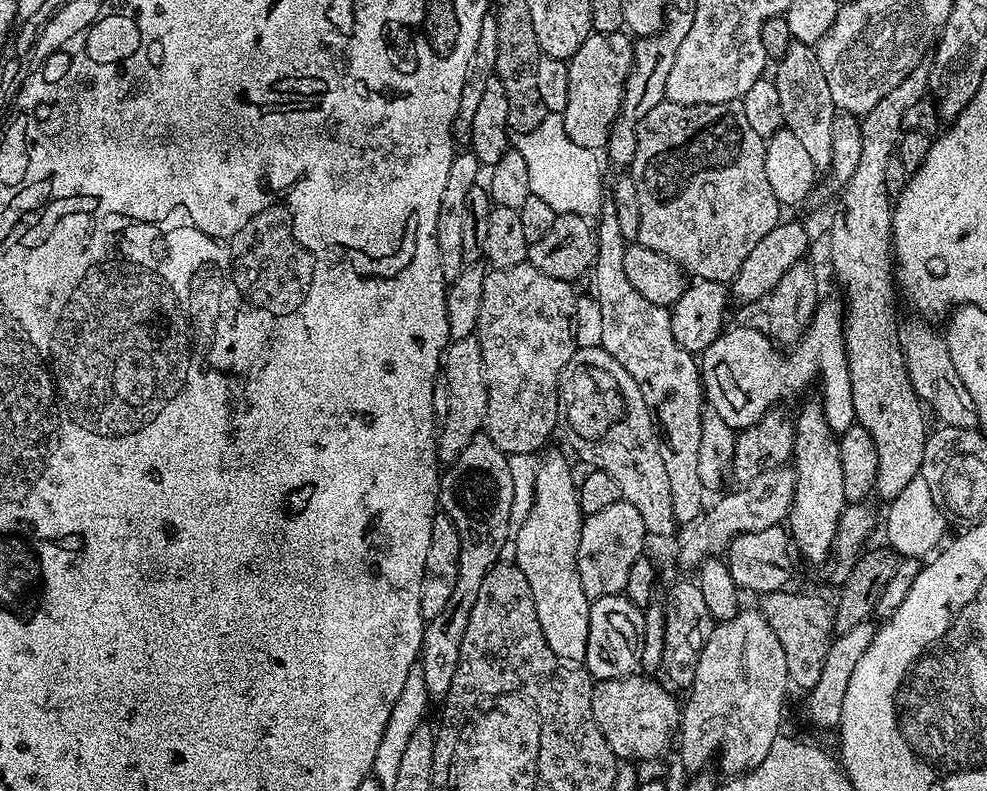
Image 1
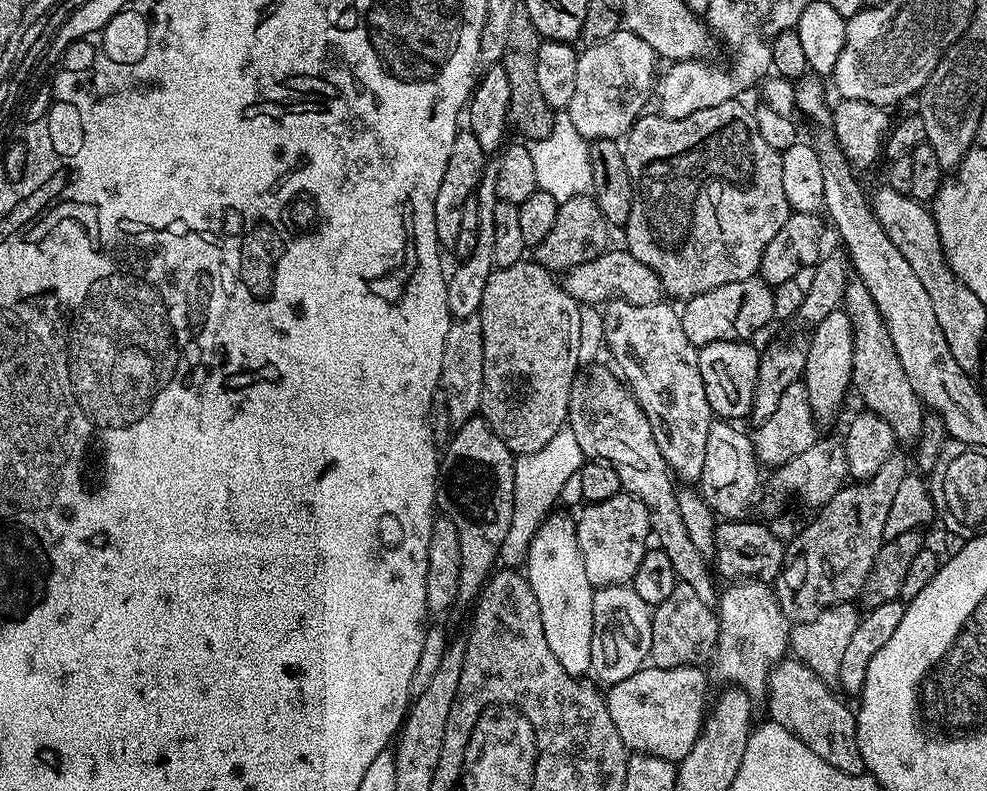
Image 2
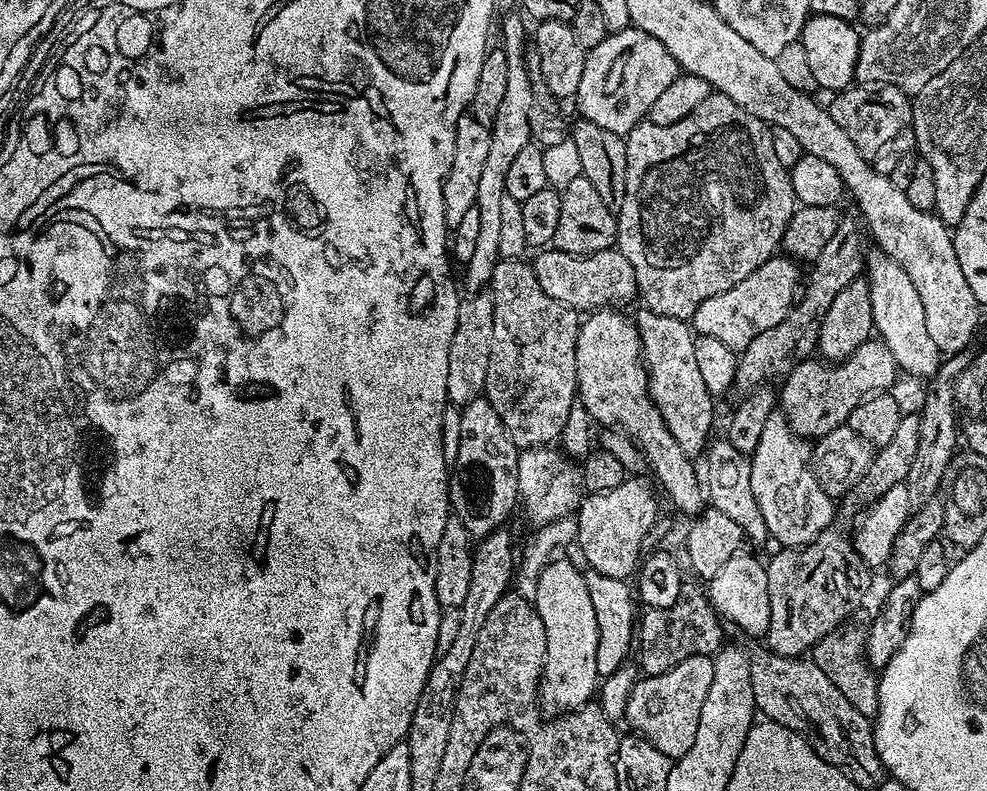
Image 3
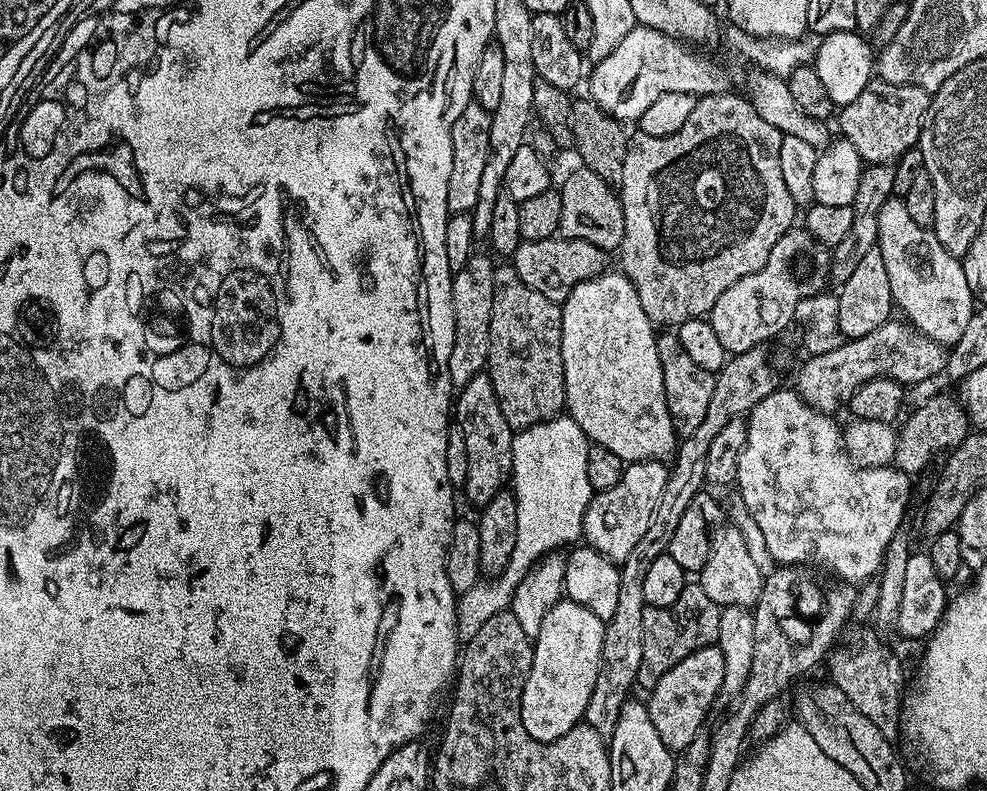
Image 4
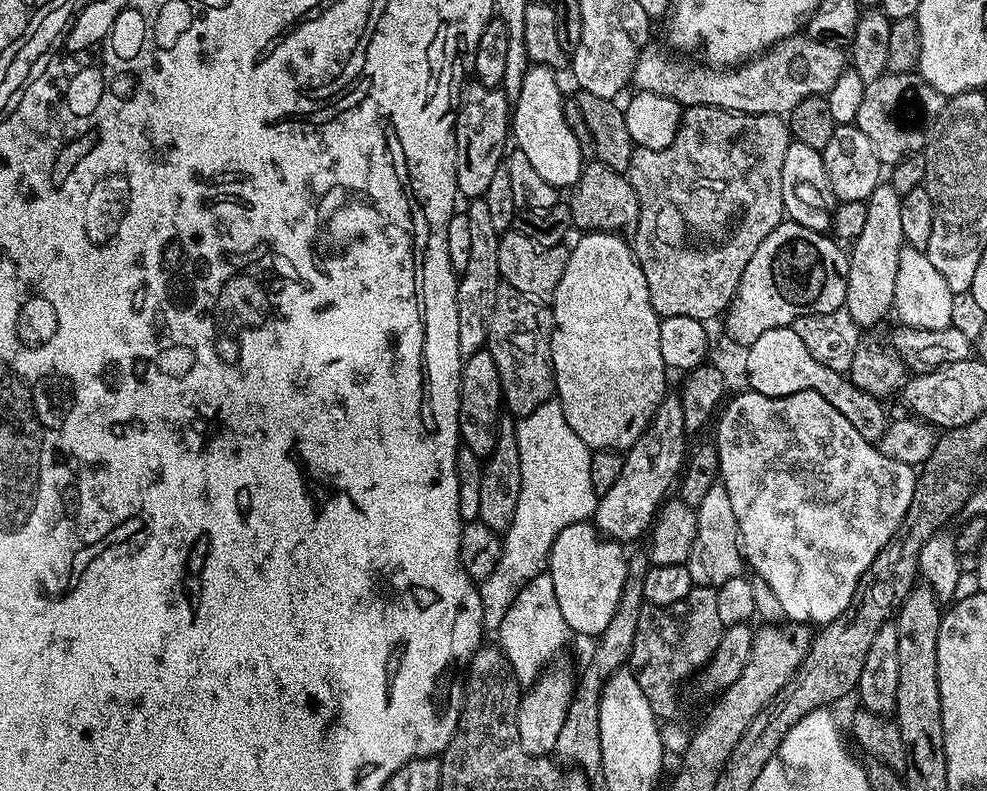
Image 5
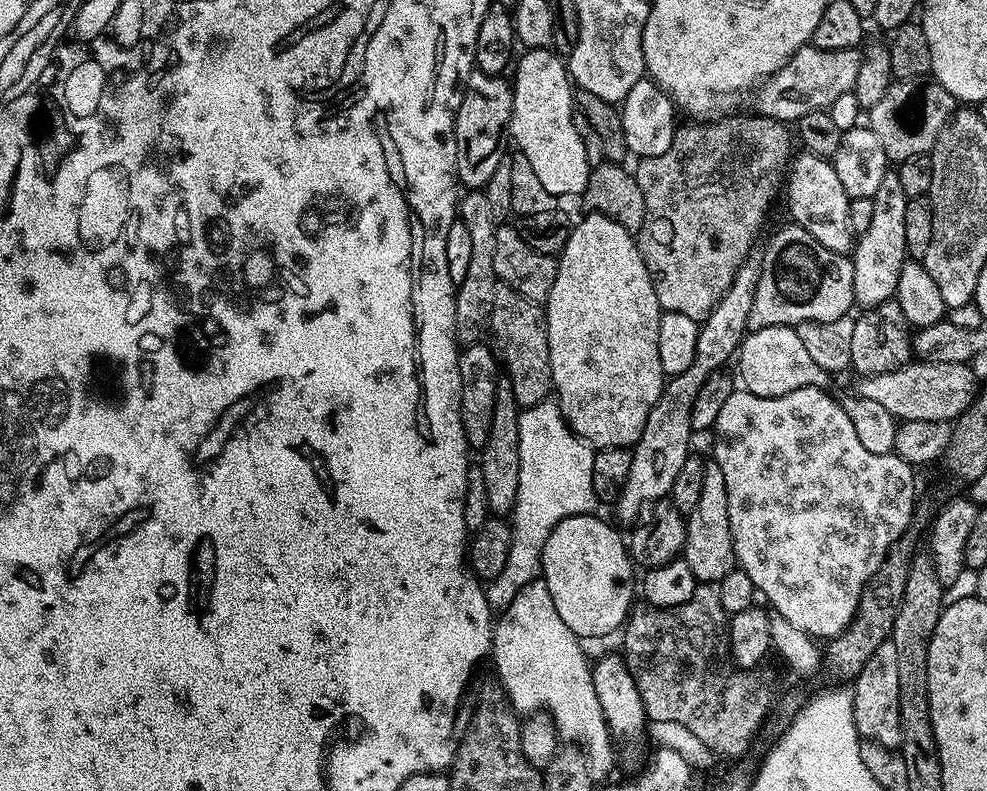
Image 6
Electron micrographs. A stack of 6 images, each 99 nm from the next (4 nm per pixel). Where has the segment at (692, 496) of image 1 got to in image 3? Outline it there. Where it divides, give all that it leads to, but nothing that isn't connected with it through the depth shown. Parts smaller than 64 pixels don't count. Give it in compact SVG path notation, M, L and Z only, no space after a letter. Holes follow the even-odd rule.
M647 310L635 313L634 323L640 335L640 350L648 369L648 392L658 406L674 442L682 446L687 456L696 458L710 442L712 432L712 403L714 397L706 390L698 358L694 358L694 332L685 321L666 318Z

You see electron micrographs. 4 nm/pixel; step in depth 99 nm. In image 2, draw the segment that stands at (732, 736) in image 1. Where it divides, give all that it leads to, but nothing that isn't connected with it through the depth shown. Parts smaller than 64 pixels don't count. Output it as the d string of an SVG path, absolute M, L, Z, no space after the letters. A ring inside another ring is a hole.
M740 580L729 584L732 585L718 596L720 636L716 639L714 651L716 672L725 680L725 685L741 688L749 694L763 693L772 667L785 659L789 651L789 629L780 612L775 591L767 583Z

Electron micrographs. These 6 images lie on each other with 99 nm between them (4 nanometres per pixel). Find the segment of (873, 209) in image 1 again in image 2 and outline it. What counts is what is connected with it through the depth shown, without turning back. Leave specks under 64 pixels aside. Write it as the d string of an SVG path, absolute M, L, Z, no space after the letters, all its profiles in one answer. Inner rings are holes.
M852 278L845 285L842 310L848 315L852 330L852 383L864 399L863 407L884 416L897 441L918 439L924 428L926 409L914 394L914 386L910 386L910 378L906 378L906 370L902 370L902 361L898 359L898 350L894 350L890 330L886 330L886 322L861 280Z

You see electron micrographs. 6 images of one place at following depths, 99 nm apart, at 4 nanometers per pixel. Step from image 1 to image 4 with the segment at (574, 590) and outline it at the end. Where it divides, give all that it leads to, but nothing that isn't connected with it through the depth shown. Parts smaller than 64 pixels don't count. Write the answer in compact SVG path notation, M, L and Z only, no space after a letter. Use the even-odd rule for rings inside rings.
M567 598L557 601L546 618L542 618L542 626L534 637L532 665L524 683L520 703L522 726L526 726L526 734L530 734L530 738L543 744L554 742L584 720L584 711L590 702L590 694L594 691L594 682L597 681L599 664L602 662L604 629L605 621L600 620L598 614Z

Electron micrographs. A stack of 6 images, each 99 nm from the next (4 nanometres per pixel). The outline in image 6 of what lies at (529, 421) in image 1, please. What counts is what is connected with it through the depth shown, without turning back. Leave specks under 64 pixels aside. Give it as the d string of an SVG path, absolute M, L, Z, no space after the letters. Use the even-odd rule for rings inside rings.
M497 283L494 290L490 336L491 332L491 343L502 365L503 375L510 382L514 398L521 409L549 399L553 387L545 309L530 298L518 294L518 290L514 290L508 284Z

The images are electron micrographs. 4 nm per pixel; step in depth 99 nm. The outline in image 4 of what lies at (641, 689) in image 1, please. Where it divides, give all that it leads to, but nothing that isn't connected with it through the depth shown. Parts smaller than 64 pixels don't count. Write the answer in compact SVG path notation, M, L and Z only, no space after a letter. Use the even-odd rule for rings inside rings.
M716 644L706 646L678 662L650 689L646 696L650 722L658 730L658 738L674 754L683 753L697 735L702 732L704 719L712 708L716 696L722 693L722 676L726 674L726 662L722 660L722 650Z

